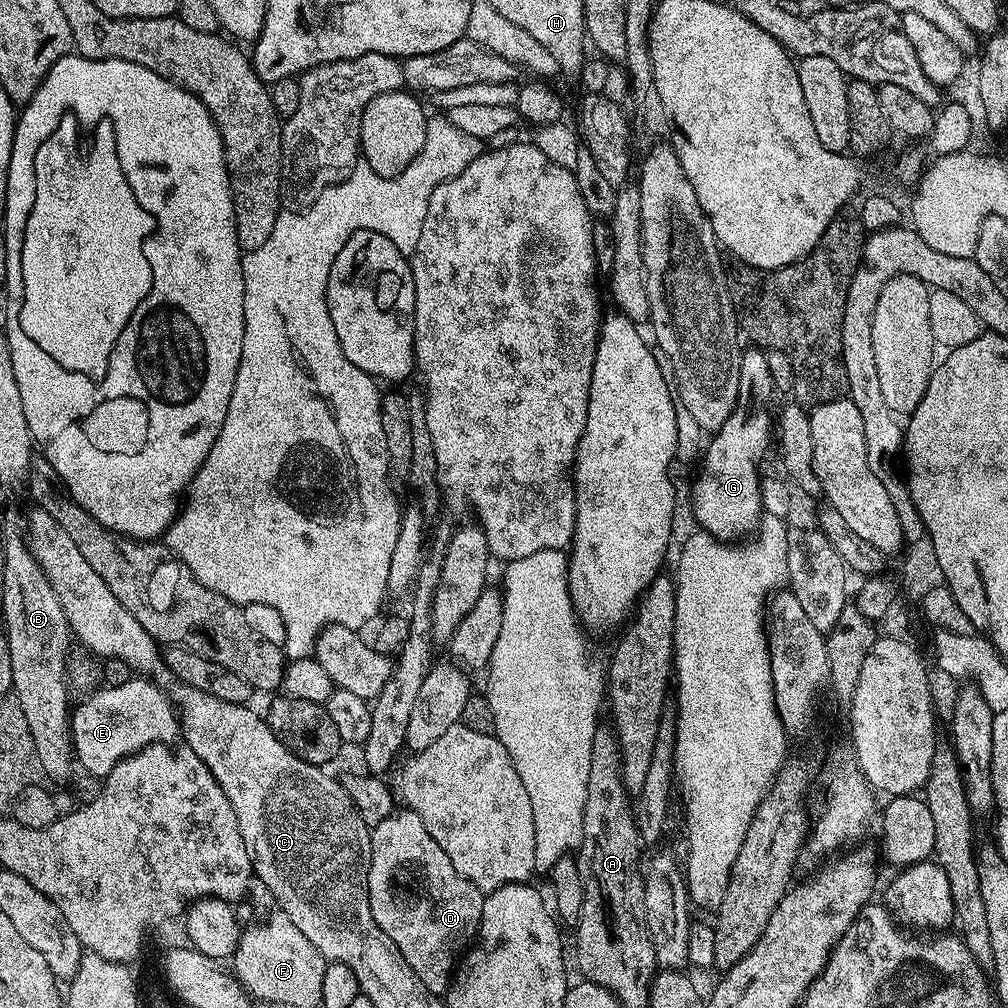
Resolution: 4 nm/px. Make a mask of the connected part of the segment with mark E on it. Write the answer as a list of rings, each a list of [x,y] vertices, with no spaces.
[[[133,678],[130,682],[122,682],[122,686],[100,686],[85,695],[85,700],[70,712],[72,747],[79,767],[81,764],[90,775],[103,778],[118,766],[118,762],[146,746],[171,745],[172,739],[182,732],[180,717],[171,695],[159,687],[163,688],[151,679]]]

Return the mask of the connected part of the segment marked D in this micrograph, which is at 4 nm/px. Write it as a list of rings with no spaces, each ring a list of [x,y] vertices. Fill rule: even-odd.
[[[411,810],[403,811],[393,811],[391,816],[372,828],[372,857],[368,871],[370,910],[374,914],[374,922],[402,954],[410,970],[418,974],[426,990],[443,997],[462,953],[475,941],[480,931],[485,893],[479,892],[471,882],[462,878],[462,874],[458,874],[458,870],[454,870],[454,862],[450,862],[450,858],[446,858],[446,850],[430,838],[430,830],[422,826],[422,818]]]

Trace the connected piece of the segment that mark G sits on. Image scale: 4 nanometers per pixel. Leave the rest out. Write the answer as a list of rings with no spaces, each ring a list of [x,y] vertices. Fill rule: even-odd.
[[[756,346],[745,347],[740,353],[738,402],[730,418],[707,441],[698,464],[700,473],[692,484],[692,512],[700,523],[697,525],[716,540],[743,541],[759,525],[762,476],[756,471],[768,452],[768,443],[774,440],[774,416],[768,413],[772,396],[774,389],[765,353]]]

